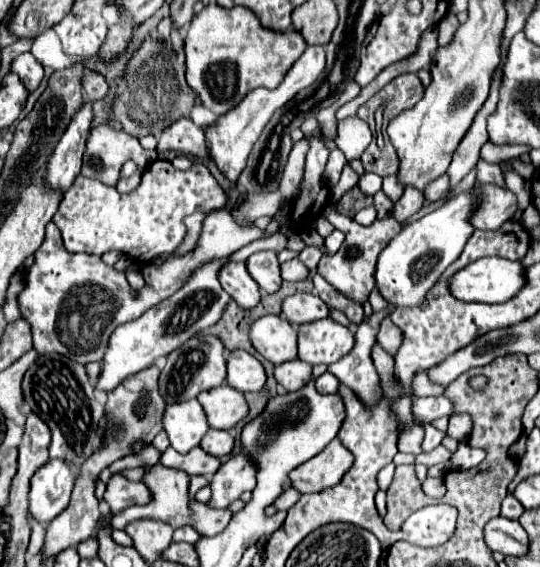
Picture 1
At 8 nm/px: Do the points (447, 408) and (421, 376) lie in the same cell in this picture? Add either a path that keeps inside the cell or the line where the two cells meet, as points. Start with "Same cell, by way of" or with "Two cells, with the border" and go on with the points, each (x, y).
Two cells, with the border (414, 397), (441, 396), (444, 394)

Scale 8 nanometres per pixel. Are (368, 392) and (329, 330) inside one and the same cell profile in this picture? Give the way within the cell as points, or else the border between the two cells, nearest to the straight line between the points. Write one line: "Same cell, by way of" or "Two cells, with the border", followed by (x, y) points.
Two cells, with the border (328, 366), (348, 355), (349, 351), (353, 349), (355, 346), (353, 331)

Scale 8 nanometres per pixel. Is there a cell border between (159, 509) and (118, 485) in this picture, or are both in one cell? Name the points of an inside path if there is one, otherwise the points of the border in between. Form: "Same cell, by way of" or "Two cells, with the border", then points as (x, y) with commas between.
Two cells, with the border (112, 514), (120, 513), (132, 506), (150, 504), (152, 493), (150, 487), (146, 486), (143, 480)

